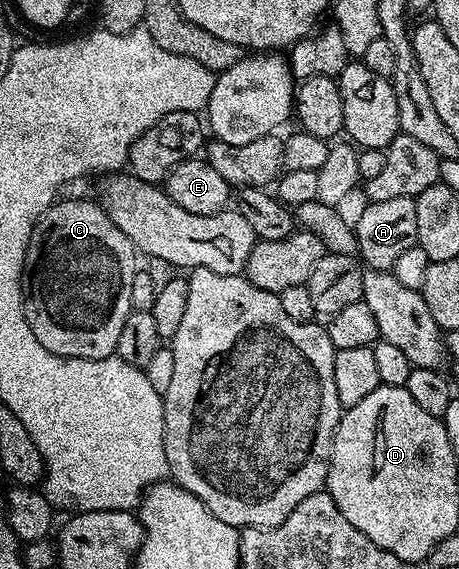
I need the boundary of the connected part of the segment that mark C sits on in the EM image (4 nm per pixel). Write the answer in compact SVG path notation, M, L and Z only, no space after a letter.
M63 199L36 222L28 242L24 258L26 321L50 353L105 359L116 354L122 325L132 312L130 285L138 270L138 252L99 202Z

